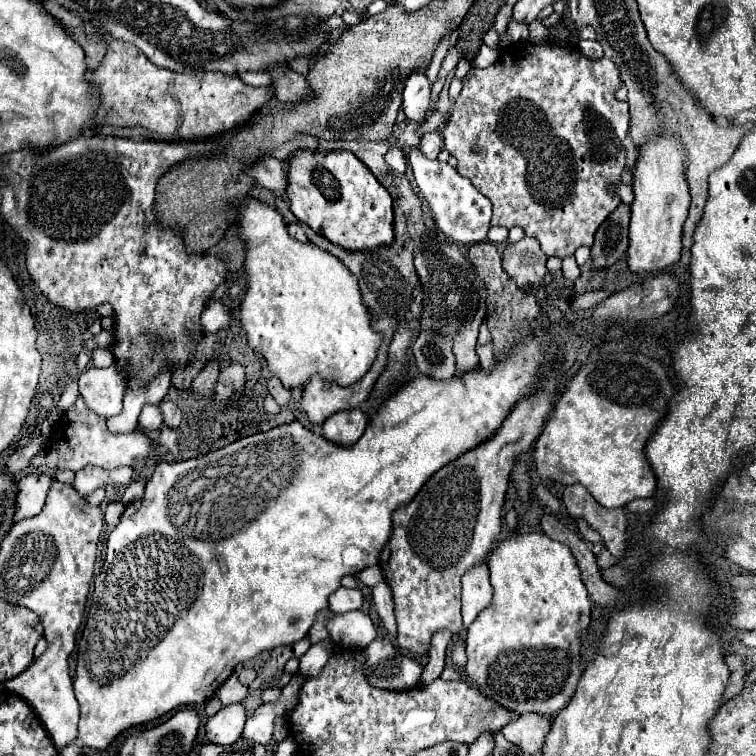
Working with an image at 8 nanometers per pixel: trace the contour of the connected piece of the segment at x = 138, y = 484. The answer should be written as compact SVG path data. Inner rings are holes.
M136 479L134 483L130 483L130 485L126 487L126 493L124 493L124 497L122 497L122 503L128 505L132 499L138 499L138 497L142 495L142 491L144 491L144 481L142 481L142 479Z

